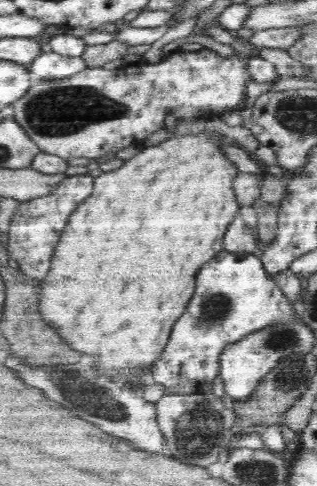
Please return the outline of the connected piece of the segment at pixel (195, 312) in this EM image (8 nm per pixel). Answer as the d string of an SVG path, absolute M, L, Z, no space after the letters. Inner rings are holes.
M221 251L209 264L205 264L197 278L197 296L207 292L215 294L211 302L189 302L185 314L174 325L163 354L150 368L150 380L165 387L165 393L196 394L211 391L213 380L220 376L220 355L233 342L249 336L257 330L265 330L275 324L297 324L301 316L296 314L290 300L264 269L259 253L243 254Z

